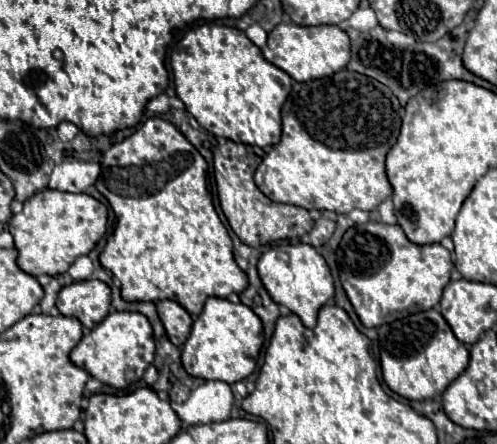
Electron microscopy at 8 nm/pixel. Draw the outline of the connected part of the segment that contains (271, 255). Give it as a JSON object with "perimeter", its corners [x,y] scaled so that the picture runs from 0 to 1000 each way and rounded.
{"perimeter":[[[569,545],[541,559],[525,577],[517,604],[529,644],[537,649],[537,658],[545,658],[545,671],[565,689],[577,689],[590,707],[598,707],[618,739],[634,739],[642,694],[658,685],[674,662],[670,622],[654,581],[622,550]]]}

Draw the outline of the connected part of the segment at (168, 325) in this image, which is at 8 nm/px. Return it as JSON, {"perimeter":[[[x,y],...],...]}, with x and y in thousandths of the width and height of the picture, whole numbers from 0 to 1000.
{"perimeter":[[[324,676],[316,680],[316,703],[320,703],[320,716],[336,743],[336,757],[340,766],[364,784],[384,748],[384,707],[352,676]]]}

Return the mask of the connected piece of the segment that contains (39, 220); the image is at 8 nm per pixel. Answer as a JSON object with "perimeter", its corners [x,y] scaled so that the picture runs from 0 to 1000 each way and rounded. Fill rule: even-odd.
{"perimeter":[[[82,428],[50,450],[46,473],[26,482],[14,505],[38,563],[34,595],[62,622],[127,617],[151,581],[179,572],[215,514],[215,464],[179,437],[139,437],[119,428]]]}

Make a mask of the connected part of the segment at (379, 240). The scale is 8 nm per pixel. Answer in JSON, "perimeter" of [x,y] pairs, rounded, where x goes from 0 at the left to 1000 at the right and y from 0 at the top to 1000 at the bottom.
{"perimeter":[[[738,500],[738,505],[714,505],[706,509],[682,550],[678,563],[678,595],[682,595],[682,626],[688,646],[694,649],[718,712],[738,739],[759,739],[775,725],[775,712],[787,703],[807,703],[827,689],[843,689],[847,698],[875,694],[887,676],[891,649],[899,644],[911,608],[907,568],[891,559],[887,550],[831,550],[803,505],[783,509],[771,500]]]}

